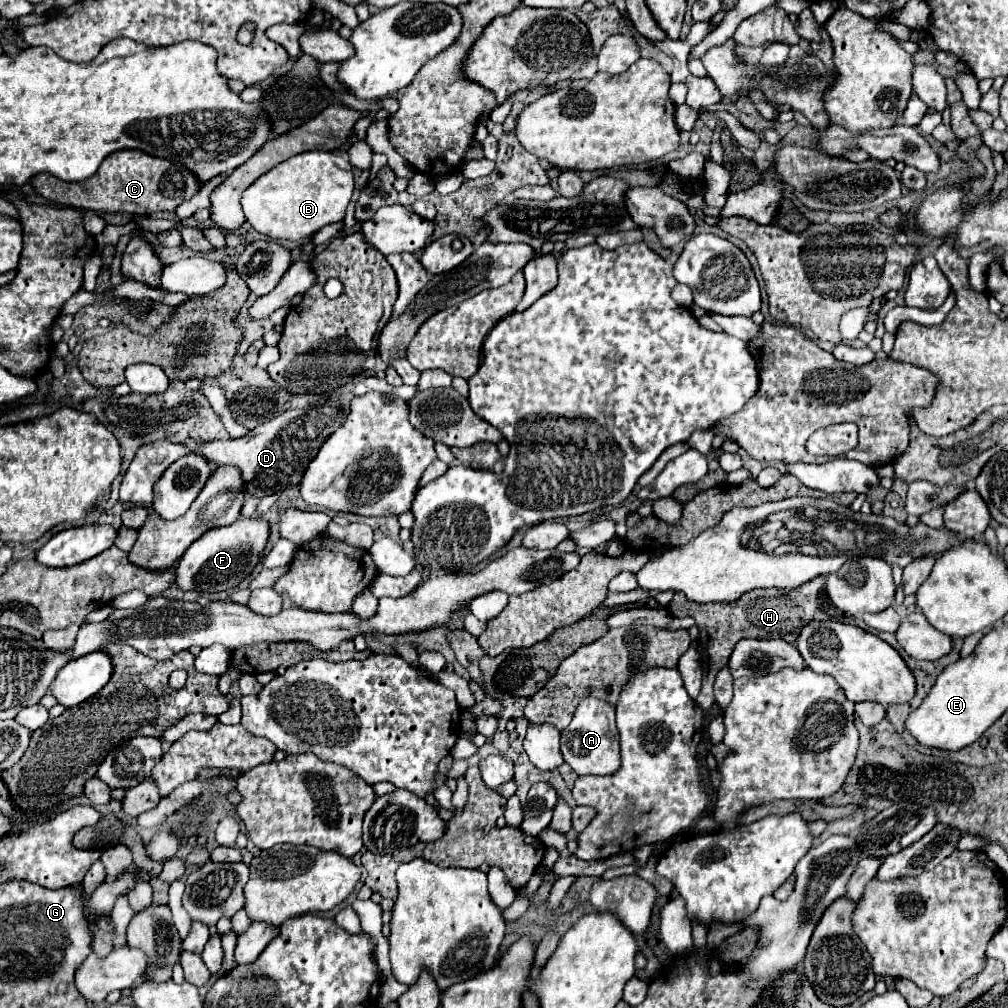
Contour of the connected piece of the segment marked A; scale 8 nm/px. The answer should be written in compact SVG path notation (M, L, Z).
M584 700L570 726L562 730L562 756L578 774L614 774L620 768L620 744L614 720L614 706L602 700Z

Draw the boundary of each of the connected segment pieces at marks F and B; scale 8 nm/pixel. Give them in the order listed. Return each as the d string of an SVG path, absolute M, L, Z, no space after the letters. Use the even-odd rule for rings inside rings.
M238 518L230 528L214 528L206 536L198 538L198 544L192 544L186 550L186 556L178 560L176 566L176 588L196 590L196 592L222 592L236 588L252 568L258 564L262 550L268 538L268 522L262 518Z
M312 150L284 160L260 176L242 196L242 210L248 224L274 240L304 242L322 226L342 222L354 192L352 166L344 156Z

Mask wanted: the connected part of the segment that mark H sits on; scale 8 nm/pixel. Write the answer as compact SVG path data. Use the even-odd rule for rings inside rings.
M818 576L810 580L808 584L802 584L792 590L780 590L780 588L762 588L762 590L752 590L742 594L736 602L710 602L710 604L698 604L690 602L682 592L676 592L674 598L668 604L668 610L676 618L684 616L694 616L696 626L700 630L700 654L702 654L702 668L704 668L704 678L702 678L702 690L698 696L698 706L702 710L708 710L714 704L714 694L712 694L712 684L722 666L728 664L730 652L734 644L742 638L758 638L758 640L770 640L770 638L782 638L786 642L796 642L798 632L802 626L806 626L814 612L818 610L818 592L824 586L824 576Z

